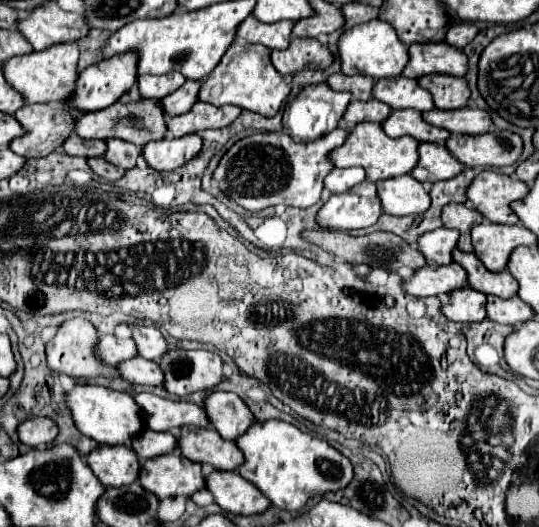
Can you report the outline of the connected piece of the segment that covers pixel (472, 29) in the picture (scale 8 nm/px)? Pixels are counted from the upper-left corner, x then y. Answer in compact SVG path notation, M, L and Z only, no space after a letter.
M453 23L447 31L447 43L453 47L463 49L467 43L471 43L475 39L475 35L479 33L479 29L473 23Z

